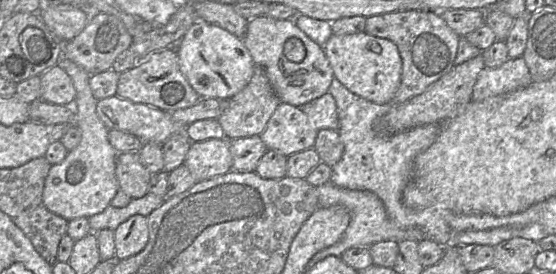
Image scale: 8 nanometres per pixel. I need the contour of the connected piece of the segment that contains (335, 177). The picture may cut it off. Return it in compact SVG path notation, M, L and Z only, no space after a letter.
M337 78L331 82L328 93L333 96L337 106L338 129L337 132L344 146L341 159L332 166L330 182L338 187L350 190L366 190L376 194L383 202L388 217L401 228L418 228L427 239L435 241L445 248L451 245L452 233L448 225L449 220L455 214L441 206L433 205L423 209L410 209L403 203L403 191L412 178L415 158L426 151L436 140L439 134L439 124L418 126L393 136L382 136L374 131L374 123L386 114L391 104L375 104L350 92Z

